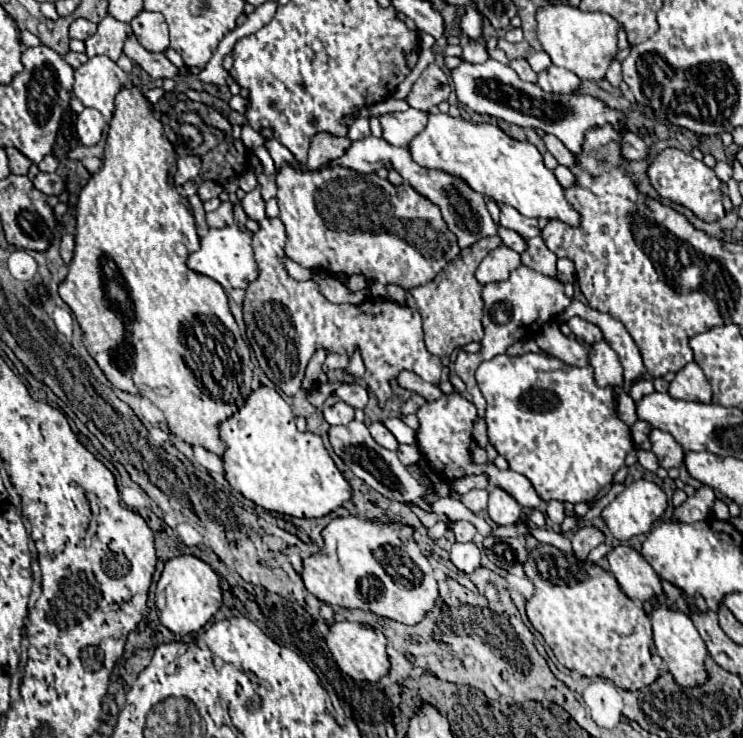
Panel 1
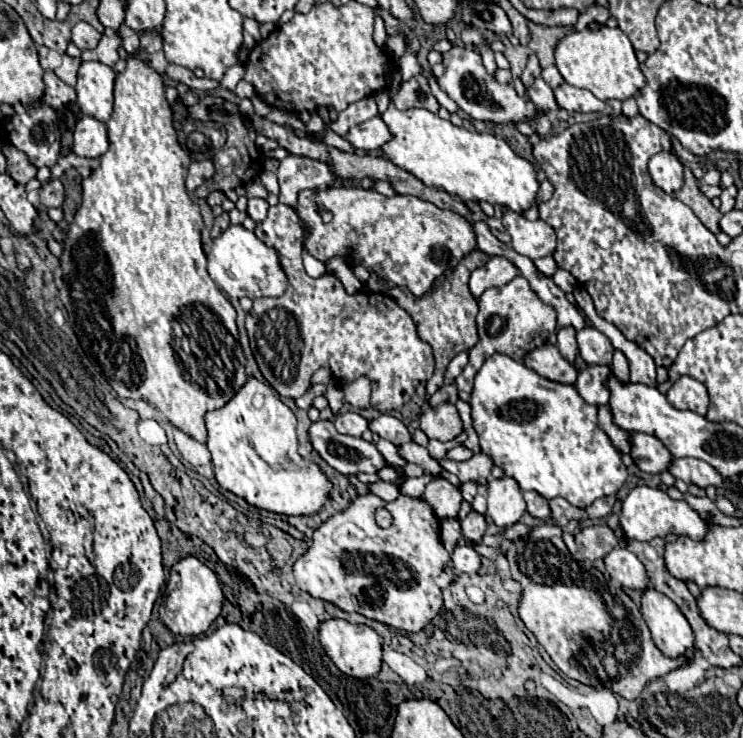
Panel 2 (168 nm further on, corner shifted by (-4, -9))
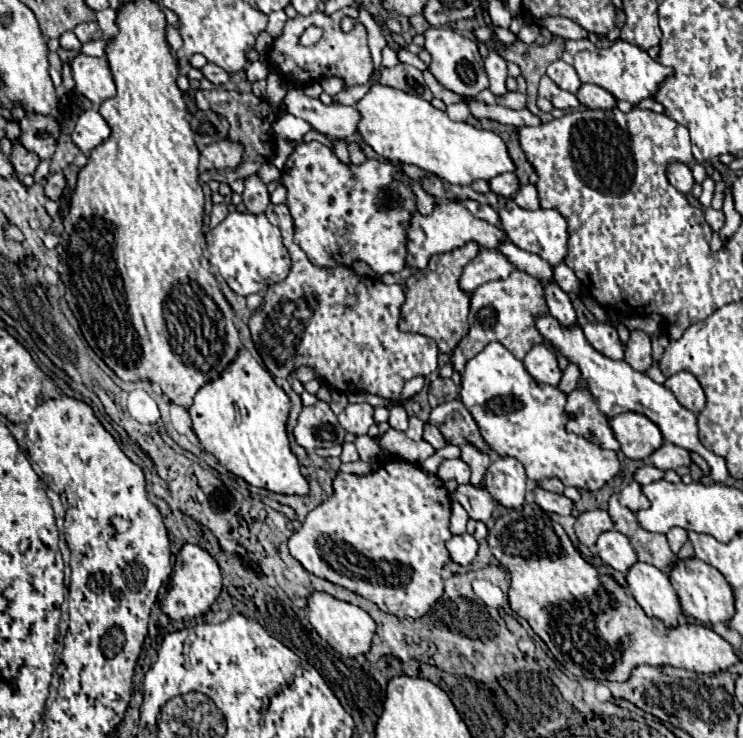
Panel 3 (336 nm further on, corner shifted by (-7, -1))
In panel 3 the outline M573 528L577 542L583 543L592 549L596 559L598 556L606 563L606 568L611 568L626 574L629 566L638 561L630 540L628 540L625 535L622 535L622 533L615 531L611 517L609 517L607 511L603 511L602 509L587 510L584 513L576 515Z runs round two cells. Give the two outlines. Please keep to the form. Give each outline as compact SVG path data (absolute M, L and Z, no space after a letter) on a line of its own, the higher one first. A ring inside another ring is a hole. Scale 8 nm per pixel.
M595 509L576 515L573 528L577 542L592 549L600 533L612 530L613 524L607 511Z
M604 531L597 537L594 544L594 555L606 563L606 568L611 568L626 574L629 566L638 561L634 548L622 533L615 531Z

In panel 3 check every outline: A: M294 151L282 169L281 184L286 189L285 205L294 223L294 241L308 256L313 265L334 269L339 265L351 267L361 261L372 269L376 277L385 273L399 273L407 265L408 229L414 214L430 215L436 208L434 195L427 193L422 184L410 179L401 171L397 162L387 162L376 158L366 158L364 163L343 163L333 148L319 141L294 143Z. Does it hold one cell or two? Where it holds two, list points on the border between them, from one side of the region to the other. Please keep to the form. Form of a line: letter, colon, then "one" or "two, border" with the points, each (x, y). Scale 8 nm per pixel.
A: one

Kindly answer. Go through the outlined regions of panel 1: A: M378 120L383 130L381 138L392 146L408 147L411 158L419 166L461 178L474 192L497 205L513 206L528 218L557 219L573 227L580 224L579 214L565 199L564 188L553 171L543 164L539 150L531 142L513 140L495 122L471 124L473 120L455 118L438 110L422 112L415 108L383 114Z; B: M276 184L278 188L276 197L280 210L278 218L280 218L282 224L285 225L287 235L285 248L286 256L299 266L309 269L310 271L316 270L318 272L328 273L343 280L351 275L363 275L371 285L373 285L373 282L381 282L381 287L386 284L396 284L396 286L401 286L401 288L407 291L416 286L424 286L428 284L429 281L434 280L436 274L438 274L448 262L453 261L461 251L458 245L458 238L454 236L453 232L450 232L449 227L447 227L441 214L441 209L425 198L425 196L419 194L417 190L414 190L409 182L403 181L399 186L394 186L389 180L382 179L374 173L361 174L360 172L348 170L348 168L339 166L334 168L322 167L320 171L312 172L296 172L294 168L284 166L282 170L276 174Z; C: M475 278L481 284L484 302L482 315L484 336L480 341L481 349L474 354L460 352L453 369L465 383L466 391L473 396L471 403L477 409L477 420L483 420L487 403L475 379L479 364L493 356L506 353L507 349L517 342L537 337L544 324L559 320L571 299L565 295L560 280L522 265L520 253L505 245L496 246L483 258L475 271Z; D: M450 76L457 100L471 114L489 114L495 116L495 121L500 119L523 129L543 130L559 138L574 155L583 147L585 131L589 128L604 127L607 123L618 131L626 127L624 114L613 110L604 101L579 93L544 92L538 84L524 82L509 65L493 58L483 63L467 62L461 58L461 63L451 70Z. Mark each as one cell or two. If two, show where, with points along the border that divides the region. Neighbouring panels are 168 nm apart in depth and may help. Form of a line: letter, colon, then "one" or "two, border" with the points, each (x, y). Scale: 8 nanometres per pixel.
A: two, border (428, 112), (426, 114), (426, 123), (407, 144), (408, 146)
B: one
C: two, border (521, 265), (517, 266), (506, 278), (485, 283), (481, 286)
D: one

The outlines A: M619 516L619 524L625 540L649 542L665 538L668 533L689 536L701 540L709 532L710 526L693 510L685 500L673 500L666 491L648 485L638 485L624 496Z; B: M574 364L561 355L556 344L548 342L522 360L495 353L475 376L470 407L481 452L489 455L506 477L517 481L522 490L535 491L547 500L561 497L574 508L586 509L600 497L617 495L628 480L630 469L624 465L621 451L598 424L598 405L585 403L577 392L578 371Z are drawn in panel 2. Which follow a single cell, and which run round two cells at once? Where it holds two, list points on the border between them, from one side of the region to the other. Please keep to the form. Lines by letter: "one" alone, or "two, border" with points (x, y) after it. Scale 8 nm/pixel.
A: one
B: two, border (521, 360), (542, 376), (574, 384)

